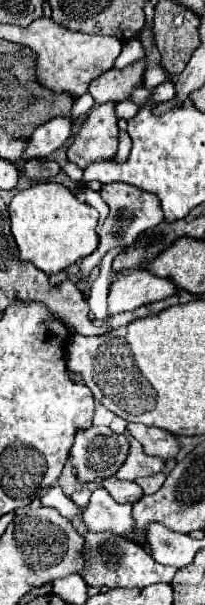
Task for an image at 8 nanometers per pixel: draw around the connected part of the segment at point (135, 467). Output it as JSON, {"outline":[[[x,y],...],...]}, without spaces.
{"outline":[[[130,439],[130,457],[122,465],[122,469],[116,473],[116,477],[126,479],[126,481],[134,481],[138,477],[156,475],[164,467],[166,467],[166,461],[158,461],[158,457],[148,457],[144,453],[144,447],[136,439]]]}

